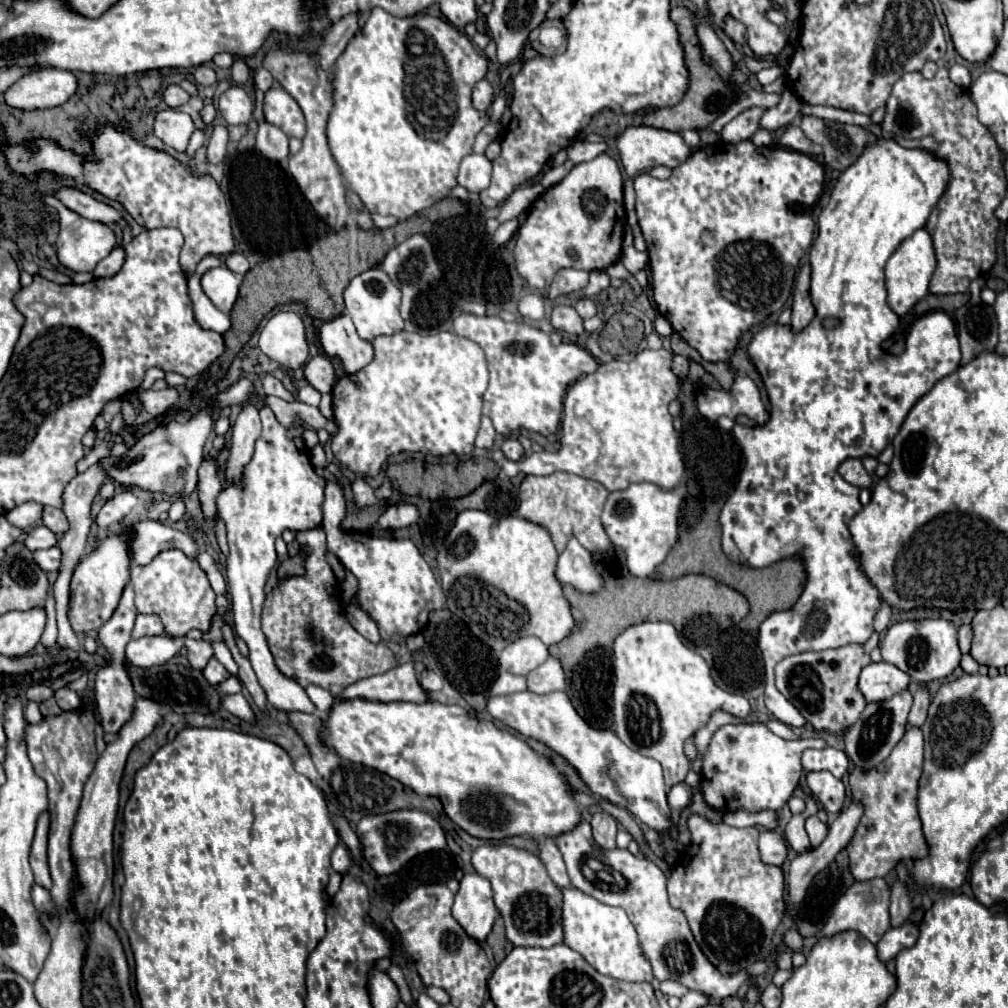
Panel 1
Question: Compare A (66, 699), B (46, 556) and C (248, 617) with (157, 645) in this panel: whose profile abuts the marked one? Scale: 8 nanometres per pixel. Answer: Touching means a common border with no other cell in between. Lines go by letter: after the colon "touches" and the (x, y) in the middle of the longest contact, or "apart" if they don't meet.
A: apart
B: apart
C: apart

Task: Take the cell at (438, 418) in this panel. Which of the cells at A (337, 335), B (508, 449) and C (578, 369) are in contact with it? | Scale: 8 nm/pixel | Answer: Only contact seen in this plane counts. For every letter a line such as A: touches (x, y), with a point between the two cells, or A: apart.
A: touches (367, 363)
B: apart
C: touches (485, 358)

